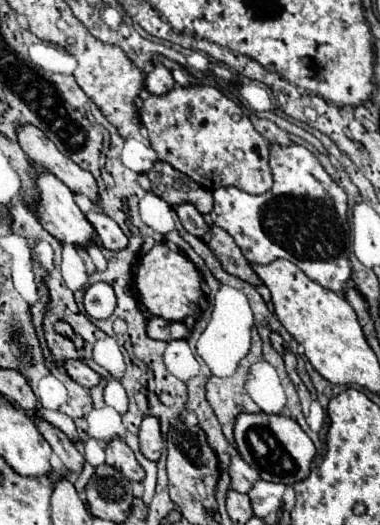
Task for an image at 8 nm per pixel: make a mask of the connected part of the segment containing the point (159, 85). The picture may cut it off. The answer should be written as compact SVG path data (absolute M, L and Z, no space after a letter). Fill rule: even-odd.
M155 66L153 72L149 72L145 78L145 88L155 96L163 96L175 88L175 80L165 66Z

